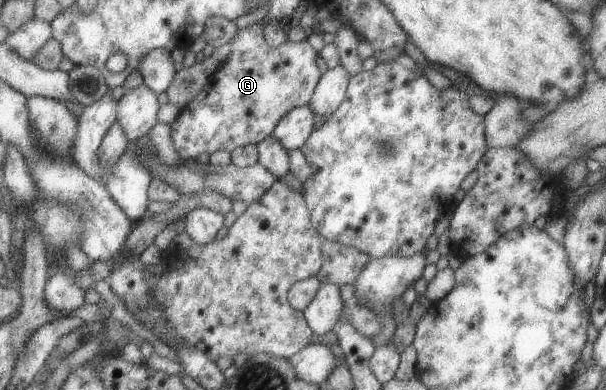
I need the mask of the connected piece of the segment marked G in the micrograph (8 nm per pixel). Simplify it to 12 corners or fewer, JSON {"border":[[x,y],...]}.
{"border":[[265,21],[171,125],[184,161],[258,145],[321,78]]}

